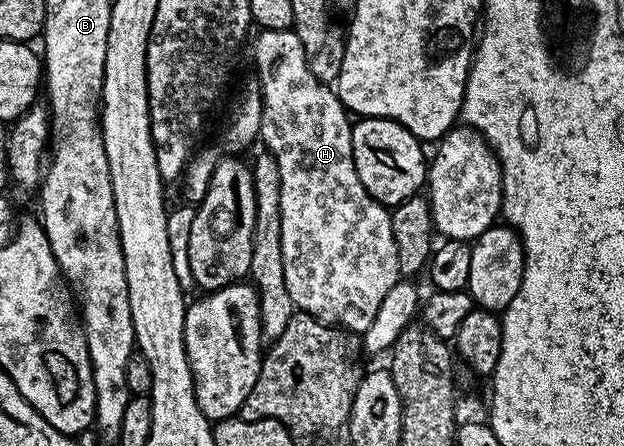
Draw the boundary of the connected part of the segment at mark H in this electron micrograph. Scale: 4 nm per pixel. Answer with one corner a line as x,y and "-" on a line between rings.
292,29
259,30
257,34
254,63
262,82
260,143
280,169
280,239
288,297
292,297
299,312
335,328
361,333
372,325
388,289
400,282
390,211
364,189
352,153
351,116
339,101
337,90
321,83
312,73
298,34

